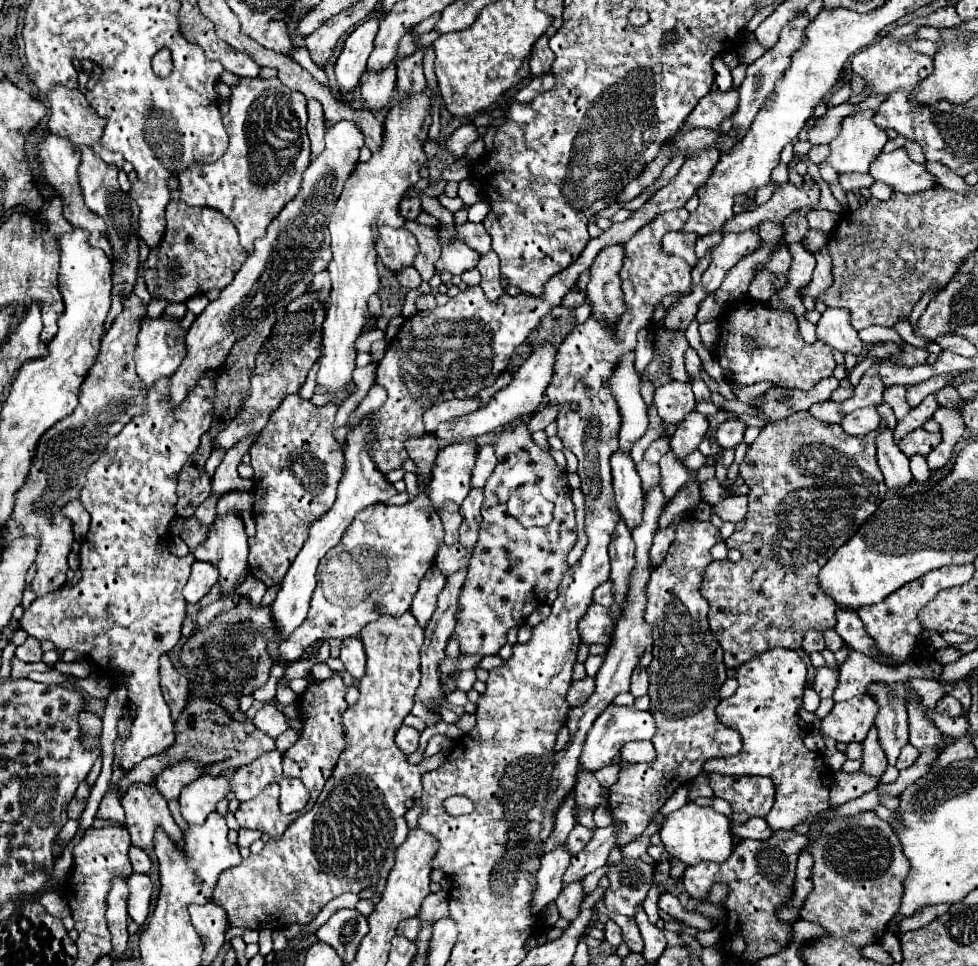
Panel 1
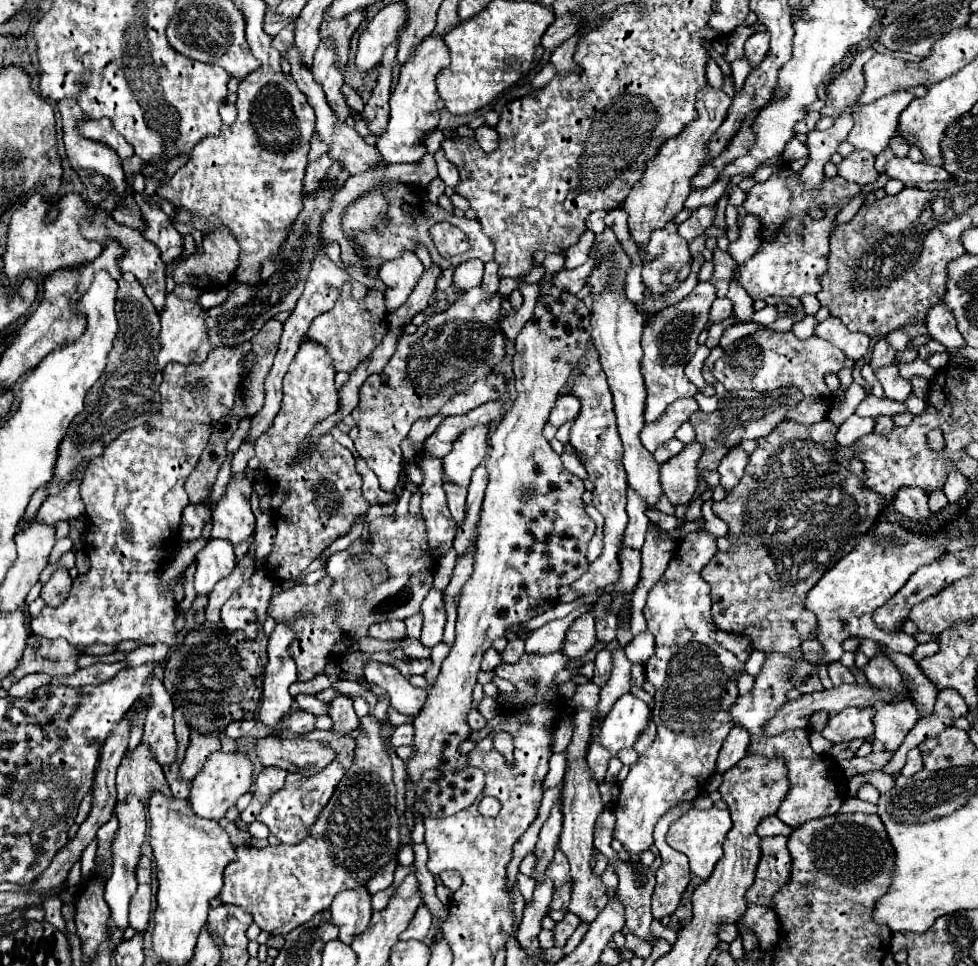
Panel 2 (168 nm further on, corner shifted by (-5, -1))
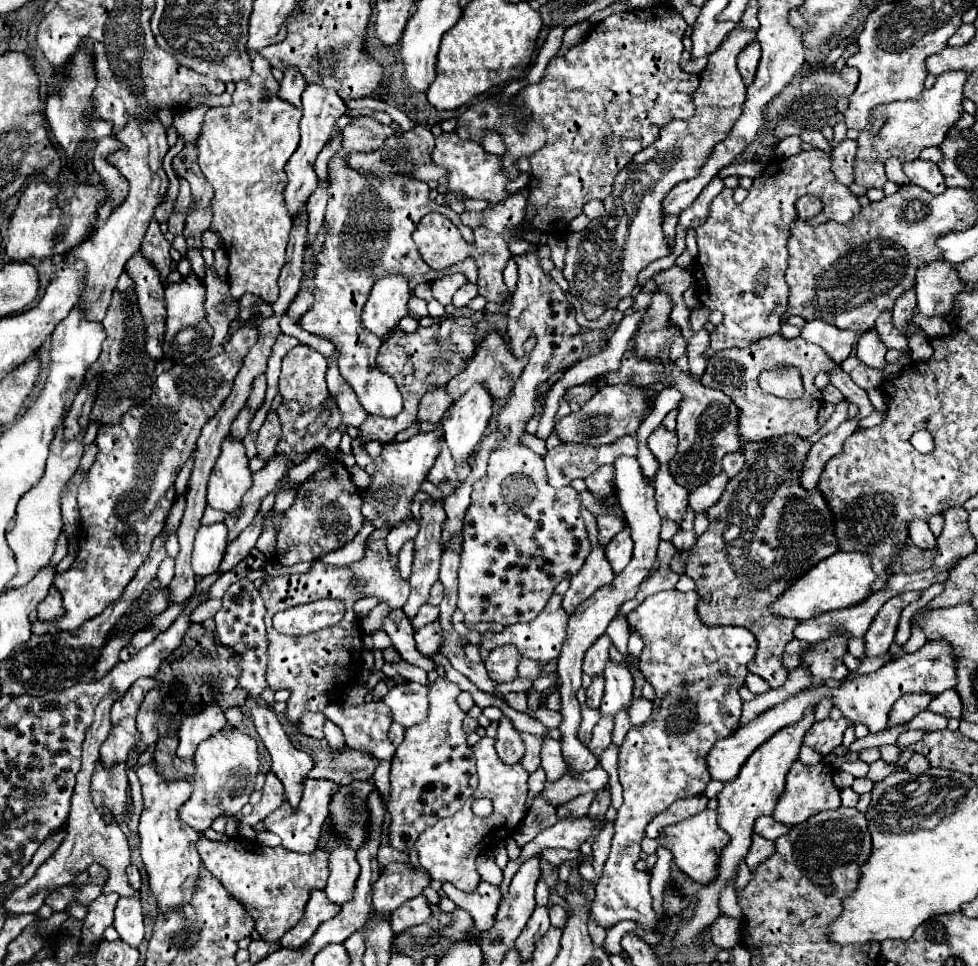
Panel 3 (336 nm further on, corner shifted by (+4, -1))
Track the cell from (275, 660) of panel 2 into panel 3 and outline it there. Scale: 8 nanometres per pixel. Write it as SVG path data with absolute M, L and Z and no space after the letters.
M267 704L253 706L251 708L251 716L253 716L253 724L255 724L255 728L257 728L257 732L259 732L261 740L263 740L263 744L265 744L265 748L269 750L269 754L273 758L271 772L283 782L287 802L291 802L291 806L299 806L299 794L303 790L303 782L305 782L311 766L315 766L315 762L311 762L311 756L305 750L293 746L293 742L285 734L285 730L283 730L281 722L277 720L277 714L271 710L271 706L267 706Z

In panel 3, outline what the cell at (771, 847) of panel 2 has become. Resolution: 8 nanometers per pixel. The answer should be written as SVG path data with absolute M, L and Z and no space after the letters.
M753 834L753 838L751 838L751 850L747 852L747 858L745 858L747 866L749 866L751 870L757 868L765 858L769 858L769 856L773 854L773 850L775 850L775 846L773 846L771 840Z

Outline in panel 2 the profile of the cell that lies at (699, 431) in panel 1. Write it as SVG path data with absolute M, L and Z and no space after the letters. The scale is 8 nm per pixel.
M692 440L686 448L660 466L660 486L674 506L692 500L698 486L698 462L704 452L704 444Z

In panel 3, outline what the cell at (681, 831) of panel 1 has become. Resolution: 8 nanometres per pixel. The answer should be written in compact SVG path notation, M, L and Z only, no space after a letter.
M705 808L703 812L699 812L691 818L685 818L677 824L667 826L659 834L659 844L667 846L673 852L673 858L675 858L675 864L679 866L679 870L689 874L695 882L699 882L703 886L707 882L711 882L711 878L715 878L715 870L719 866L719 850L723 846L727 846L727 842L729 842L727 832L721 830L717 824L717 812L709 810L709 808Z

